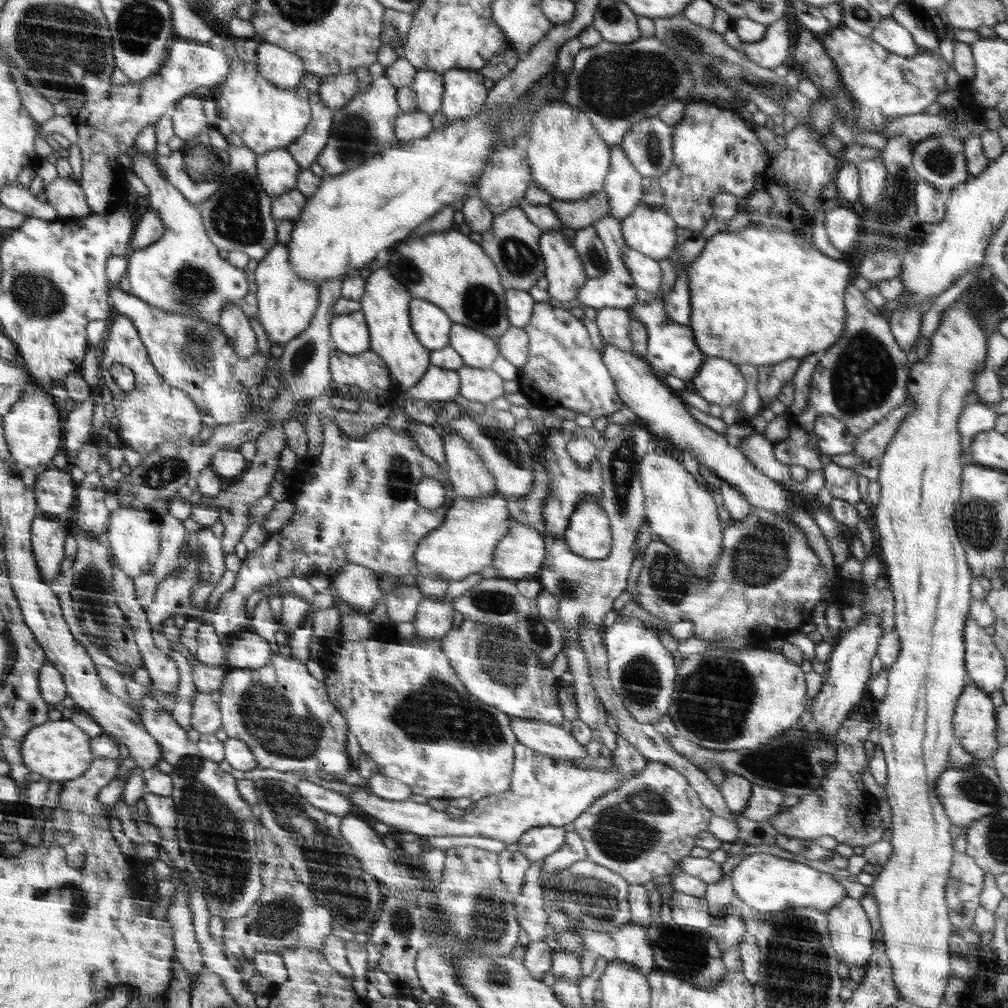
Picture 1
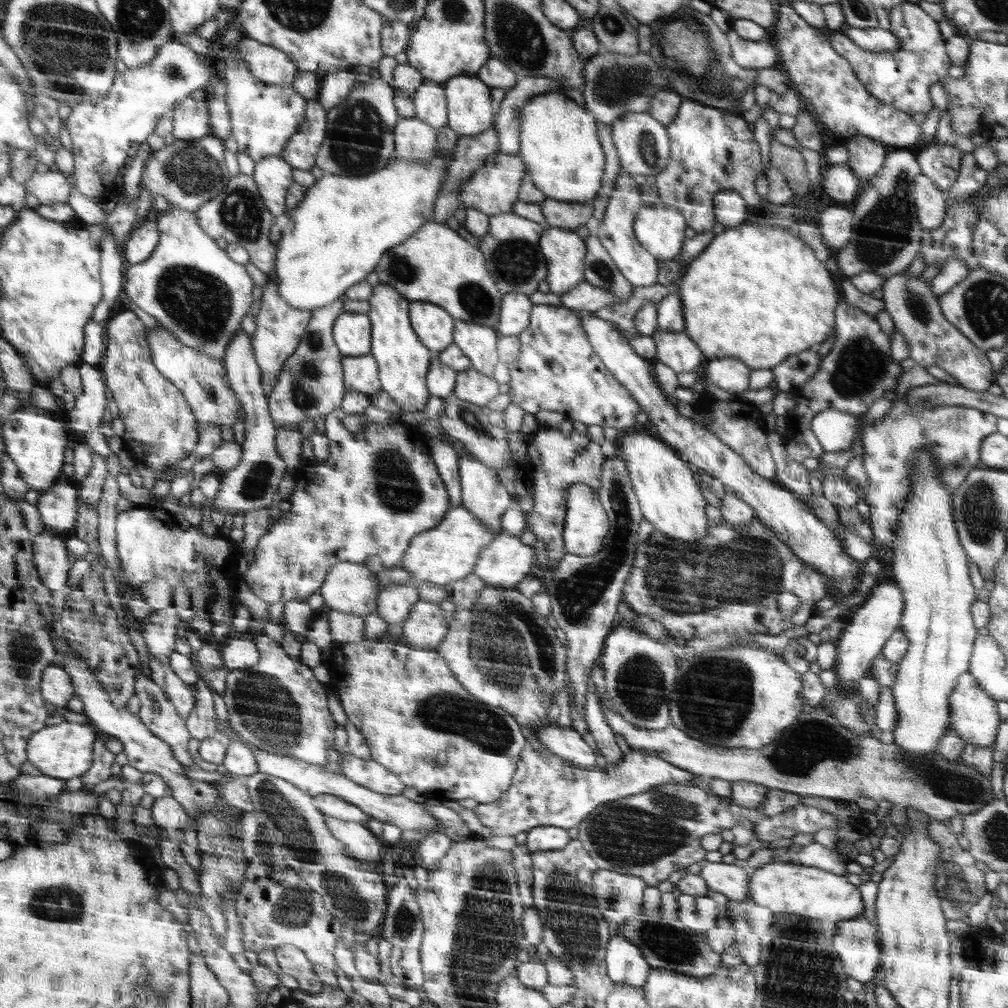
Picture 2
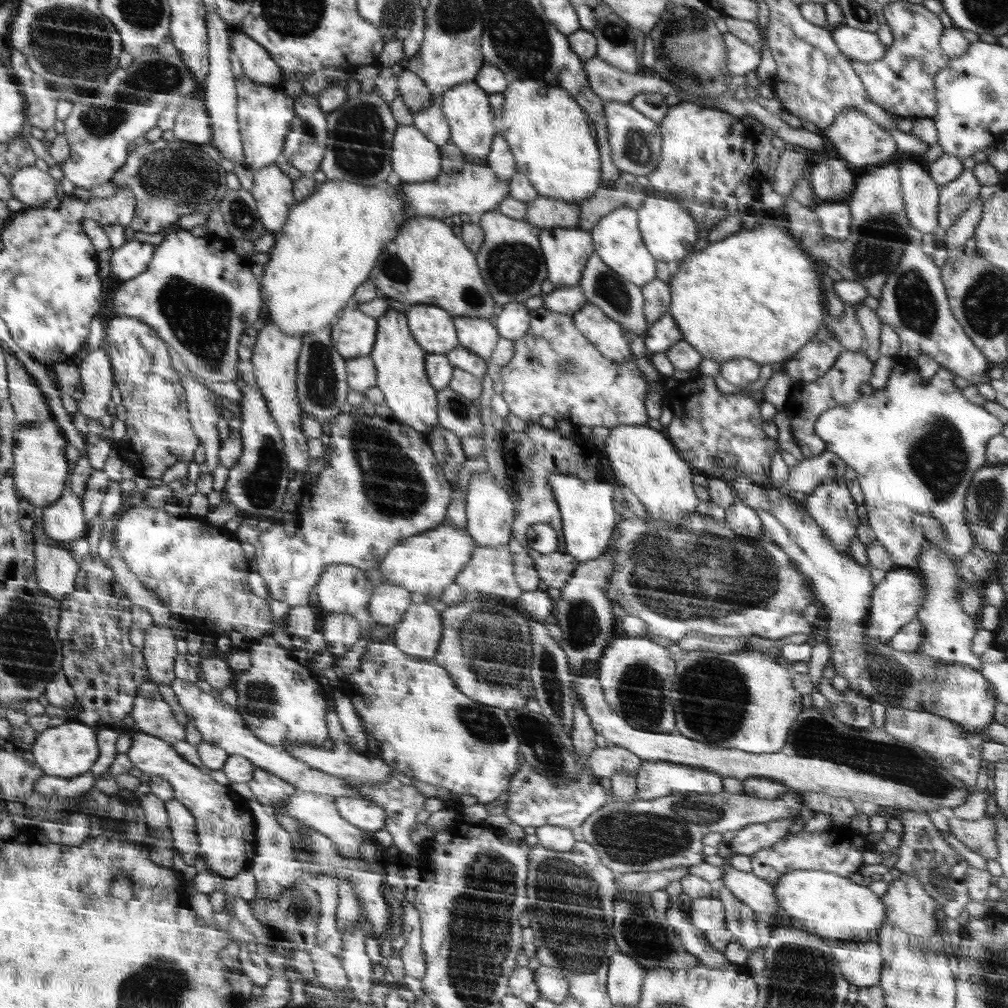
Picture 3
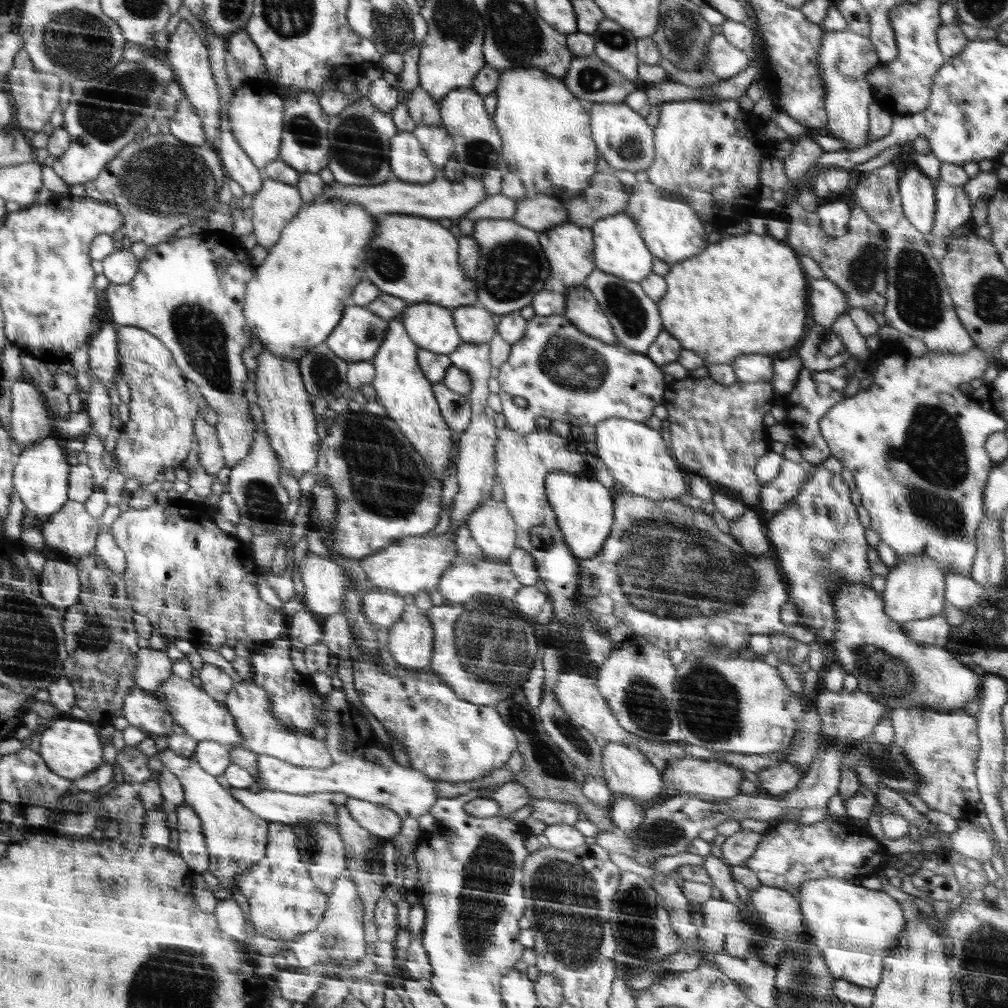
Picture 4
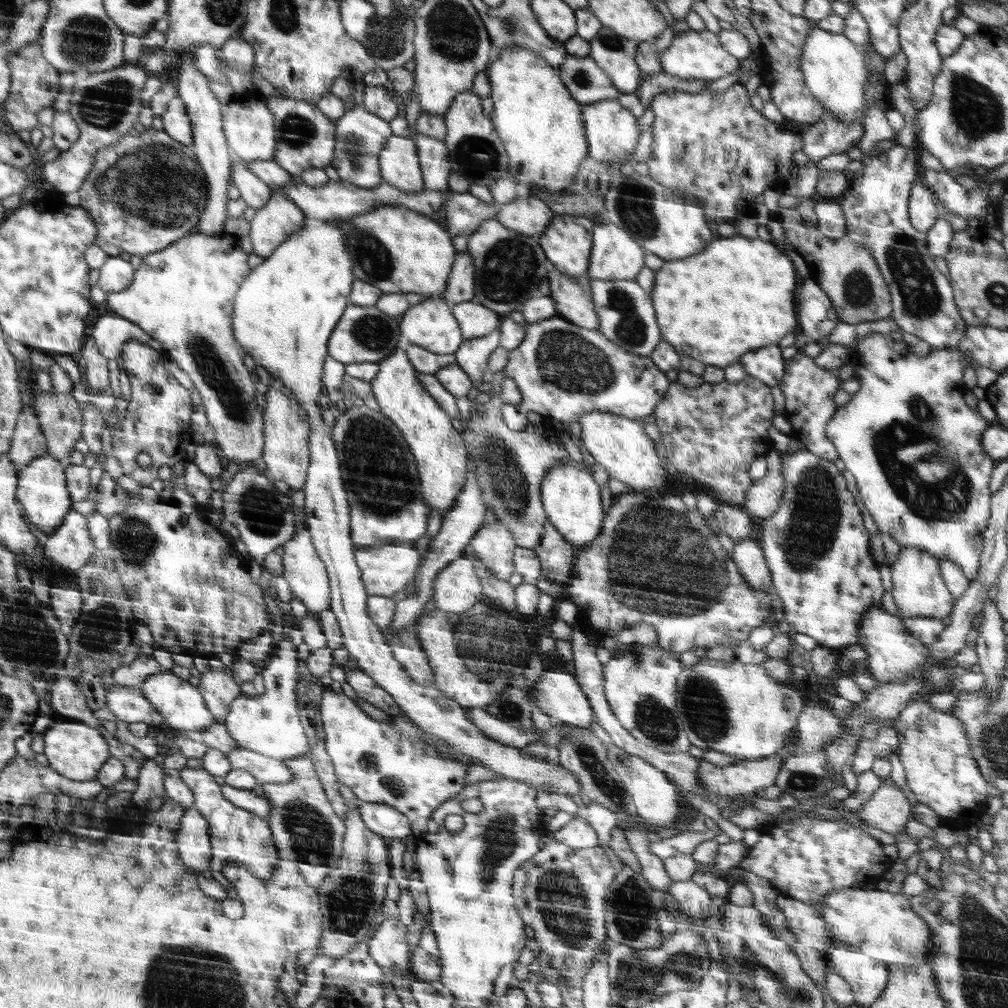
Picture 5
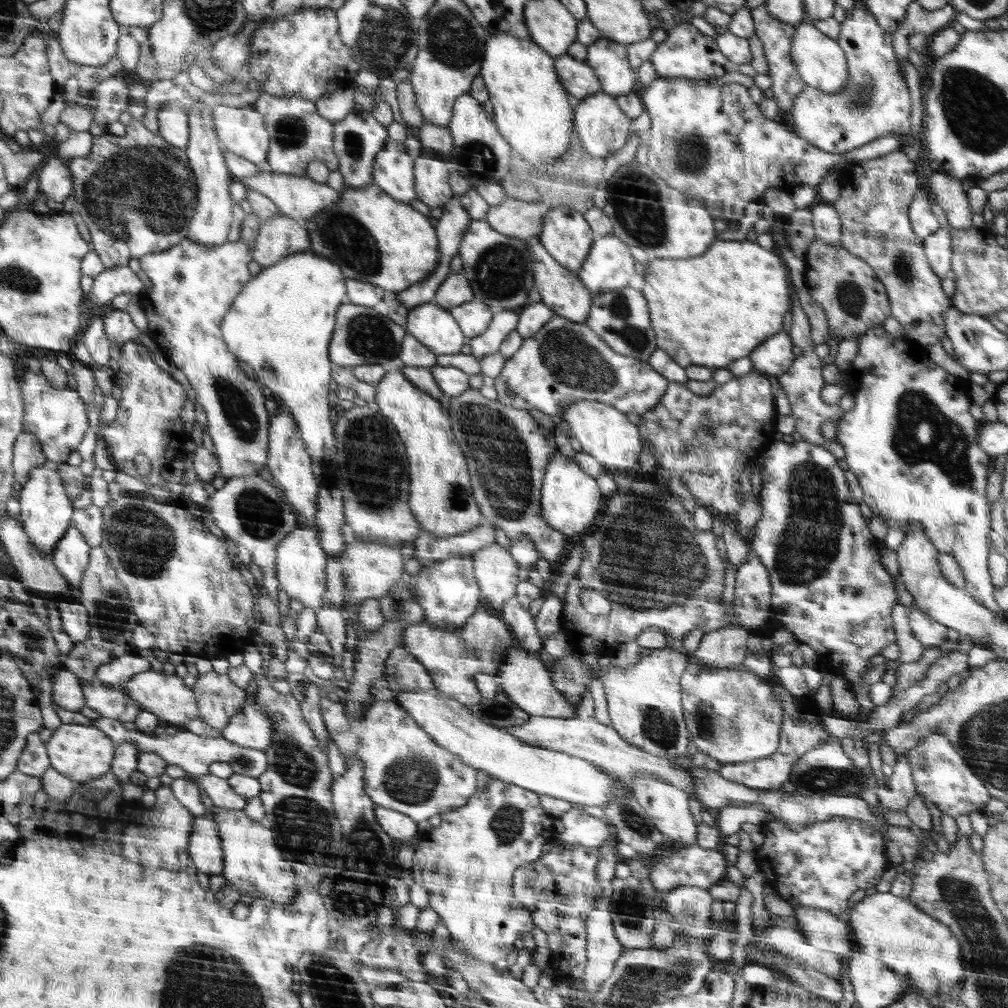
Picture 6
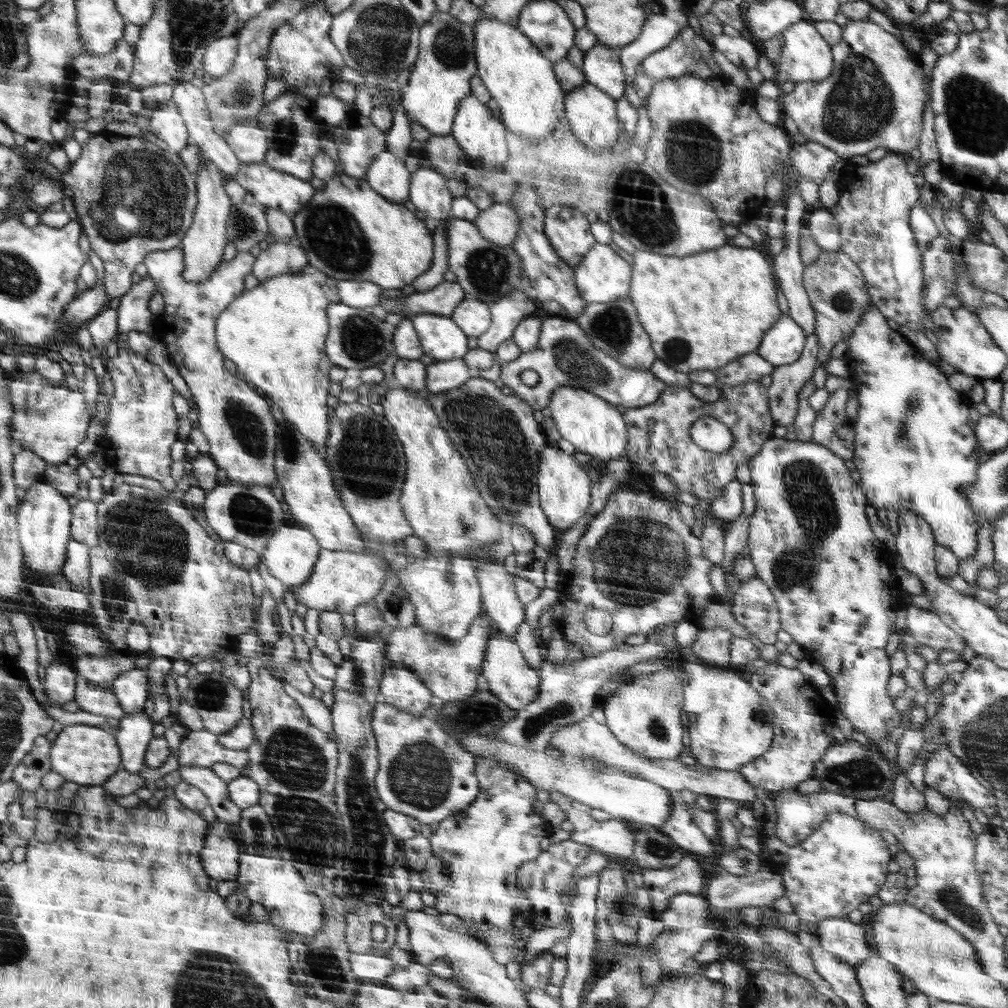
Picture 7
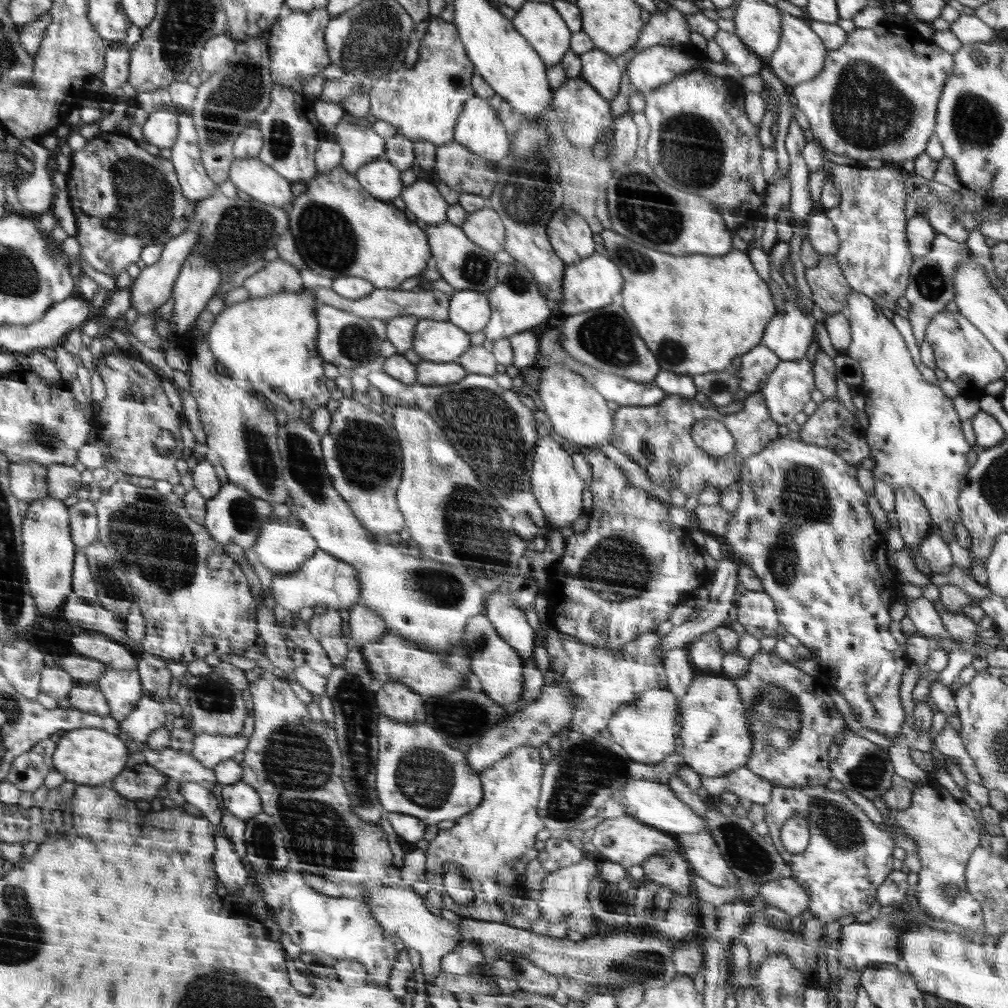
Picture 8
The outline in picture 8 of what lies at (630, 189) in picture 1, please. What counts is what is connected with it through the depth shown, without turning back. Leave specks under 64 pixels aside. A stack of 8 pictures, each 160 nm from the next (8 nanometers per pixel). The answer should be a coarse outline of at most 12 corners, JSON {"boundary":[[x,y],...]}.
{"boundary":[[603,252],[567,265],[555,307],[566,316],[617,301],[619,265]]}

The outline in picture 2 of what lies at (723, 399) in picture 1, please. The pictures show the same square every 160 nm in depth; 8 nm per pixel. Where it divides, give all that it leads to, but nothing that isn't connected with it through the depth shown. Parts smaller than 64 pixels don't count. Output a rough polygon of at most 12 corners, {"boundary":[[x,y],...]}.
{"boundary":[[709,359],[705,379],[738,398],[750,370],[740,359]]}

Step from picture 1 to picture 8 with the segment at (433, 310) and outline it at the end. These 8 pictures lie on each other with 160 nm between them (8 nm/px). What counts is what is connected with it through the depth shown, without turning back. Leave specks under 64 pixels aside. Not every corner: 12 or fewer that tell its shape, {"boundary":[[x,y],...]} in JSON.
{"boundary":[[419,319],[413,350],[456,361],[470,333],[452,321]]}

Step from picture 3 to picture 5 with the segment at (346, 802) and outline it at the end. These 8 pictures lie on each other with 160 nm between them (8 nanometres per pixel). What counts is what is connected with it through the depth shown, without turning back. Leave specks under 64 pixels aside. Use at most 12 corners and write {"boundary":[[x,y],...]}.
{"boundary":[[357,801],[372,832],[406,838],[410,823],[387,804]]}

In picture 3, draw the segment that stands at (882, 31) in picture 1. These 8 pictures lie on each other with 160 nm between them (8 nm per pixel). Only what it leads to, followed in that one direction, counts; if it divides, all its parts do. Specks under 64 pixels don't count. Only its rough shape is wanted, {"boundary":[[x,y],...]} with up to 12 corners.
{"boundary":[[846,24],[831,30],[848,62],[884,57],[876,33]]}

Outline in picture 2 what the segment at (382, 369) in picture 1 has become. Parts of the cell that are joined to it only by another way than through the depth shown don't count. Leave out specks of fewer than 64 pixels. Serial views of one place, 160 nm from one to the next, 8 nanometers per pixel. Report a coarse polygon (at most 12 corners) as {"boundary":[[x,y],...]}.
{"boundary":[[374,356],[342,357],[346,390],[381,390]]}

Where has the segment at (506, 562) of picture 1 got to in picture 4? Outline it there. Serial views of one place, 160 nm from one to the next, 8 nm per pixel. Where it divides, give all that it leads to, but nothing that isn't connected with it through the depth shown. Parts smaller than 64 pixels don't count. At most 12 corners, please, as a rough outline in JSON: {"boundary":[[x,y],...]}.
{"boundary":[[456,558],[440,577],[444,602],[478,592],[512,603],[522,587],[509,564]]}

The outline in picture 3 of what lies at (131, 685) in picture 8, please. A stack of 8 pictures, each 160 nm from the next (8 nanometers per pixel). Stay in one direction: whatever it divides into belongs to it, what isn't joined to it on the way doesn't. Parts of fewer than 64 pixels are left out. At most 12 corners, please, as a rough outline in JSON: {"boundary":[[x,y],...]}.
{"boundary":[[194,683],[170,686],[204,741],[300,792],[359,798],[345,779],[266,744]]}

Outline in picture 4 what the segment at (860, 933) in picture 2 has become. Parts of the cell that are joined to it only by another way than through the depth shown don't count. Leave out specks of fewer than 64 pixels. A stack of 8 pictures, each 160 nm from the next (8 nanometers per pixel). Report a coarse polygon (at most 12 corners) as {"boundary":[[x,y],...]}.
{"boundary":[[848,946],[822,951],[835,978],[871,989],[882,958]]}

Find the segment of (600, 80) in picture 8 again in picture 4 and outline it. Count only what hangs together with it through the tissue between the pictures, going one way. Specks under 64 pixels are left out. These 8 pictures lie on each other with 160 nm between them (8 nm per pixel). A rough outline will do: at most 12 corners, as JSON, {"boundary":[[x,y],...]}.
{"boundary":[[606,18],[594,55],[636,81],[637,38]]}

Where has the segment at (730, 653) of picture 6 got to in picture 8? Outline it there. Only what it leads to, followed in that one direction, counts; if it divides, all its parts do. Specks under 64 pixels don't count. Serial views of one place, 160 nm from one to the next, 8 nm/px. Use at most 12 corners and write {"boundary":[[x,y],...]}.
{"boundary":[[714,631],[688,646],[692,666],[722,672],[725,651]]}

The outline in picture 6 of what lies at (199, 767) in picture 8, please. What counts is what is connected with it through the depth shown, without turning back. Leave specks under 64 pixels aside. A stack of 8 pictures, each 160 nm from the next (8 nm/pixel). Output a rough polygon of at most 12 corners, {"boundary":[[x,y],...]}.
{"boundary":[[212,773],[195,777],[215,807],[242,811],[248,798]]}

